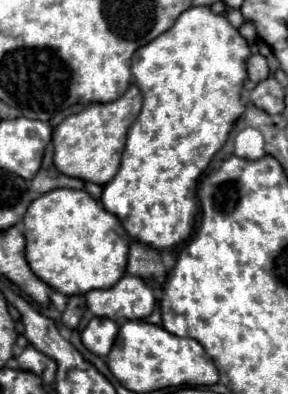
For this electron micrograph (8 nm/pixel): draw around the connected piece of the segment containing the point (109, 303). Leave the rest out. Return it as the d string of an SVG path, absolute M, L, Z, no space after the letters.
M124 275L110 289L86 293L86 307L94 317L106 317L116 323L146 319L154 309L152 289L132 275Z

